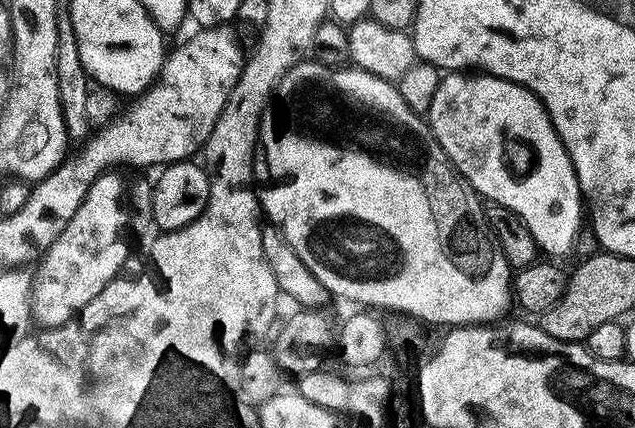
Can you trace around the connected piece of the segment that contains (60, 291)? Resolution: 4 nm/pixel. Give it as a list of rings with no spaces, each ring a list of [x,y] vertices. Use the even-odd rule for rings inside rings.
[[[106,173],[99,181],[95,181],[79,213],[75,213],[71,225],[67,225],[63,237],[59,237],[59,241],[55,241],[55,245],[47,252],[45,264],[42,266],[44,269],[41,279],[39,275],[34,292],[33,314],[40,326],[42,323],[45,327],[65,329],[69,322],[72,324],[96,299],[100,298],[101,294],[124,272],[121,270],[129,259],[130,231],[131,215],[130,212],[125,212],[125,183],[117,176],[117,173]]]

